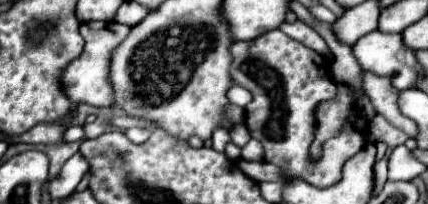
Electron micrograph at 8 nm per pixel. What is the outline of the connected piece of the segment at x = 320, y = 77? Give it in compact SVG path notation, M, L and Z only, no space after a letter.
M280 29L268 31L250 41L236 41L232 45L232 79L236 85L248 89L254 101L246 107L246 127L254 139L264 145L264 161L280 167L288 179L302 179L314 187L330 187L342 177L342 165L365 145L364 132L367 122L354 111L344 131L328 139L322 145L322 159L310 161L308 149L314 141L316 119L314 109L318 103L328 101L336 95L336 83L332 83L330 61L302 43L290 39Z

